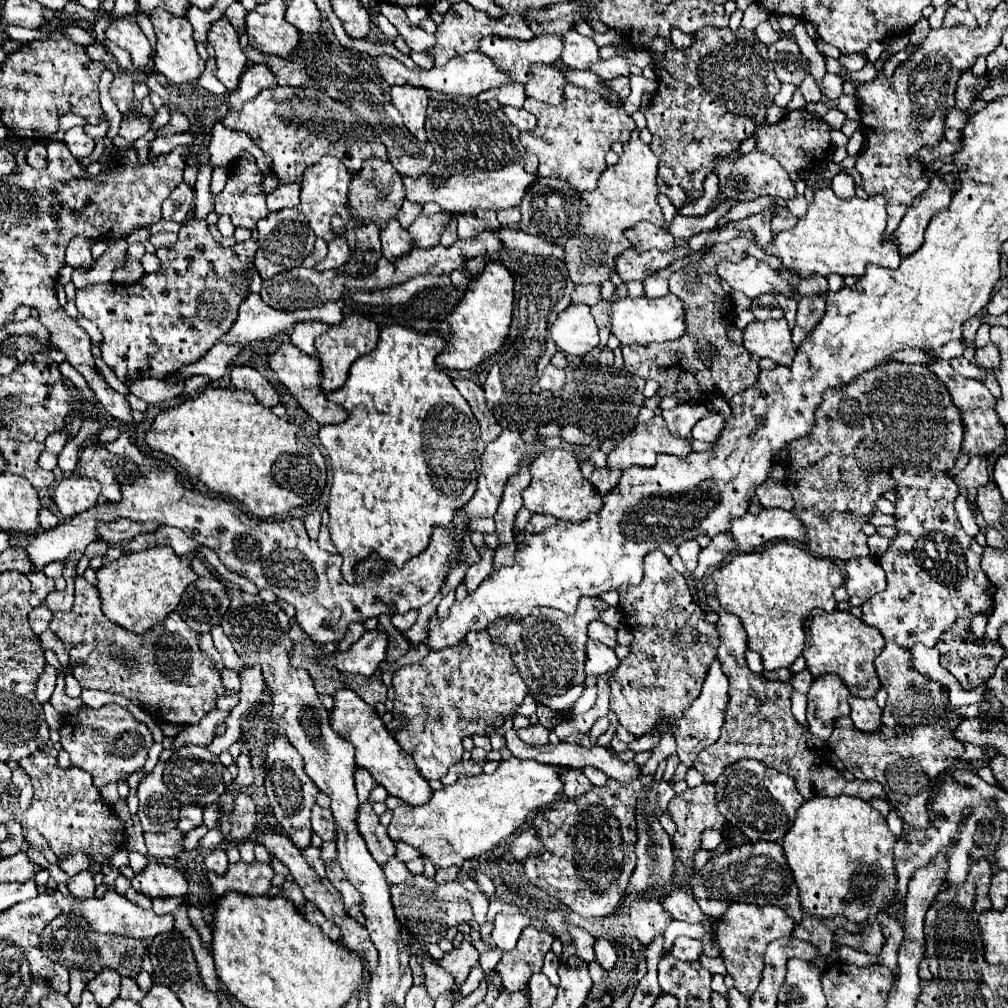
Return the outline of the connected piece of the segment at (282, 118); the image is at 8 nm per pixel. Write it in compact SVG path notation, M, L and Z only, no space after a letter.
M276 87L264 89L254 99L246 101L240 111L228 109L228 115L222 119L226 129L238 129L248 133L254 143L272 157L272 171L280 183L300 183L304 171L314 165L324 155L334 155L340 159L350 173L362 169L362 163L370 157L388 159L386 147L372 131L372 127L362 127L358 119L342 107L342 103L332 101L322 91L314 87Z

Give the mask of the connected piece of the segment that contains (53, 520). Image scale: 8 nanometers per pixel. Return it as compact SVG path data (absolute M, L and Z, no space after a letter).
M40 509L38 517L40 517L40 527L46 529L46 531L54 529L58 525L58 517L52 511L48 511L48 509Z

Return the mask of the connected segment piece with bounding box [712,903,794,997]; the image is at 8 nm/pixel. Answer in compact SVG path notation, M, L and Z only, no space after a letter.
M732 903L714 921L714 925L712 925L714 941L718 943L720 957L726 963L726 969L734 979L734 987L740 993L750 997L756 991L756 987L760 983L760 975L762 975L766 945L774 939L788 937L792 933L792 927L794 927L794 919L790 915L786 915L786 911L782 911L780 907L774 907L774 905L758 907L754 903Z

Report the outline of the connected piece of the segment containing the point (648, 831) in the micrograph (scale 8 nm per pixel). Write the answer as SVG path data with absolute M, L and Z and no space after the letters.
M652 779L638 795L638 807L636 807L636 833L638 833L638 841L636 841L636 855L638 855L638 865L634 869L634 875L626 887L626 893L640 893L652 885L658 883L670 883L674 877L674 851L672 851L672 843L668 833L662 829L660 825L660 815L666 813L666 807L670 803L670 799L674 797L674 789L670 787L670 783L656 781Z

